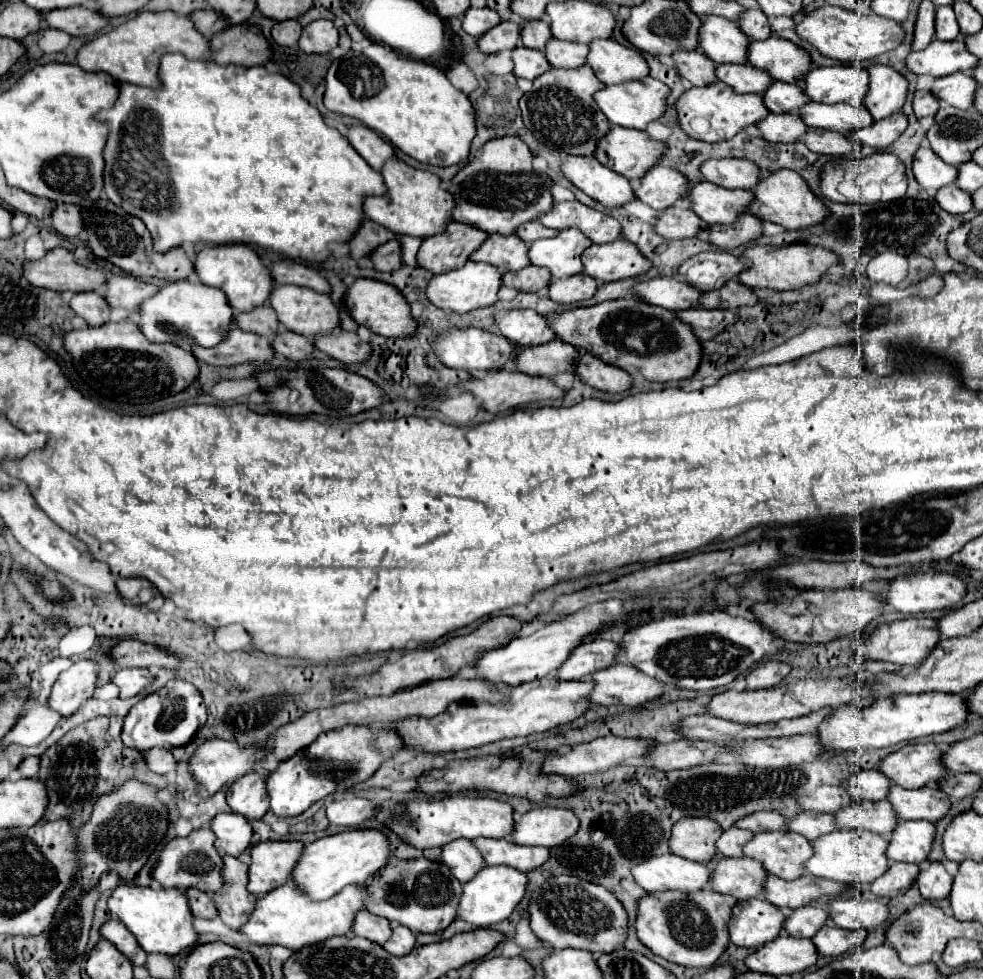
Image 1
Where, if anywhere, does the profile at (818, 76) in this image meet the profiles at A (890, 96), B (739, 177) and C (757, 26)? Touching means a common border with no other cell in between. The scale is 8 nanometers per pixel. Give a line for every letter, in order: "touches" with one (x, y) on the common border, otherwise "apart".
A: touches (868, 81)
B: apart
C: apart

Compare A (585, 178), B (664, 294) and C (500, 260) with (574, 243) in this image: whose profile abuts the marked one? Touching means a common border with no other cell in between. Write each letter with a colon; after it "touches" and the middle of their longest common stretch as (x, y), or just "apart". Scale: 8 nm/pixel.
A: apart
B: apart
C: touches (528, 255)

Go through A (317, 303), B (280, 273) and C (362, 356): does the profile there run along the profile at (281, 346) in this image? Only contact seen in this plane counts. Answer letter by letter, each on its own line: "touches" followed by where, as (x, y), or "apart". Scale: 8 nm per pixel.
A: touches (297, 333)
B: apart
C: touches (315, 345)

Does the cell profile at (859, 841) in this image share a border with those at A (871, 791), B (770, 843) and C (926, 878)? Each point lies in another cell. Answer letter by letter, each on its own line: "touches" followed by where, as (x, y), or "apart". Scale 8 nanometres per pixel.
A: apart
B: touches (809, 858)
C: apart

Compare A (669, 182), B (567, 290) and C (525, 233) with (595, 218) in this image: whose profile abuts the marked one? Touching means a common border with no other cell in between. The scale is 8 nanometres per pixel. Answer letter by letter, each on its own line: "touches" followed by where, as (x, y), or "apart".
A: apart
B: apart
C: touches (546, 225)

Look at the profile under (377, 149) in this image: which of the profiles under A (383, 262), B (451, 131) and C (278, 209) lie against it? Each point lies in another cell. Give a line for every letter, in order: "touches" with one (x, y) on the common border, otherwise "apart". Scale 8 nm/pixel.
A: apart
B: touches (377, 133)
C: touches (361, 155)

